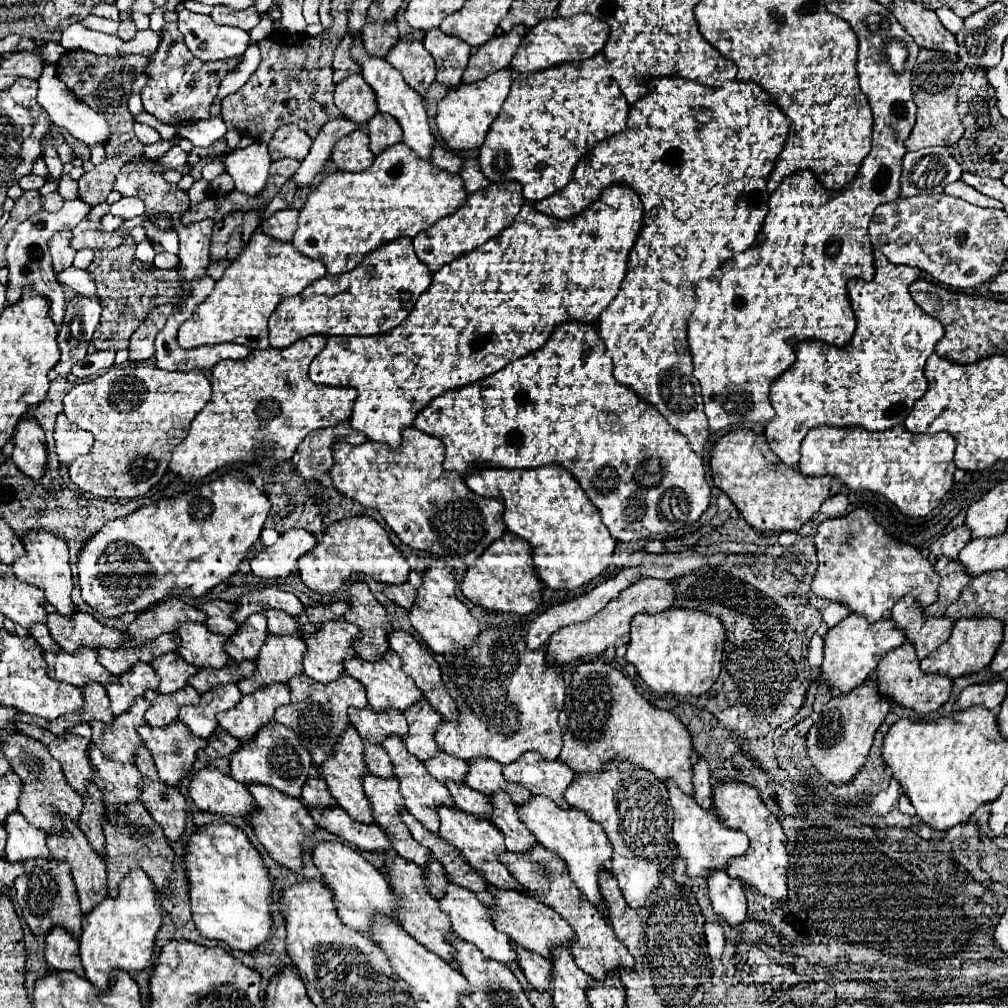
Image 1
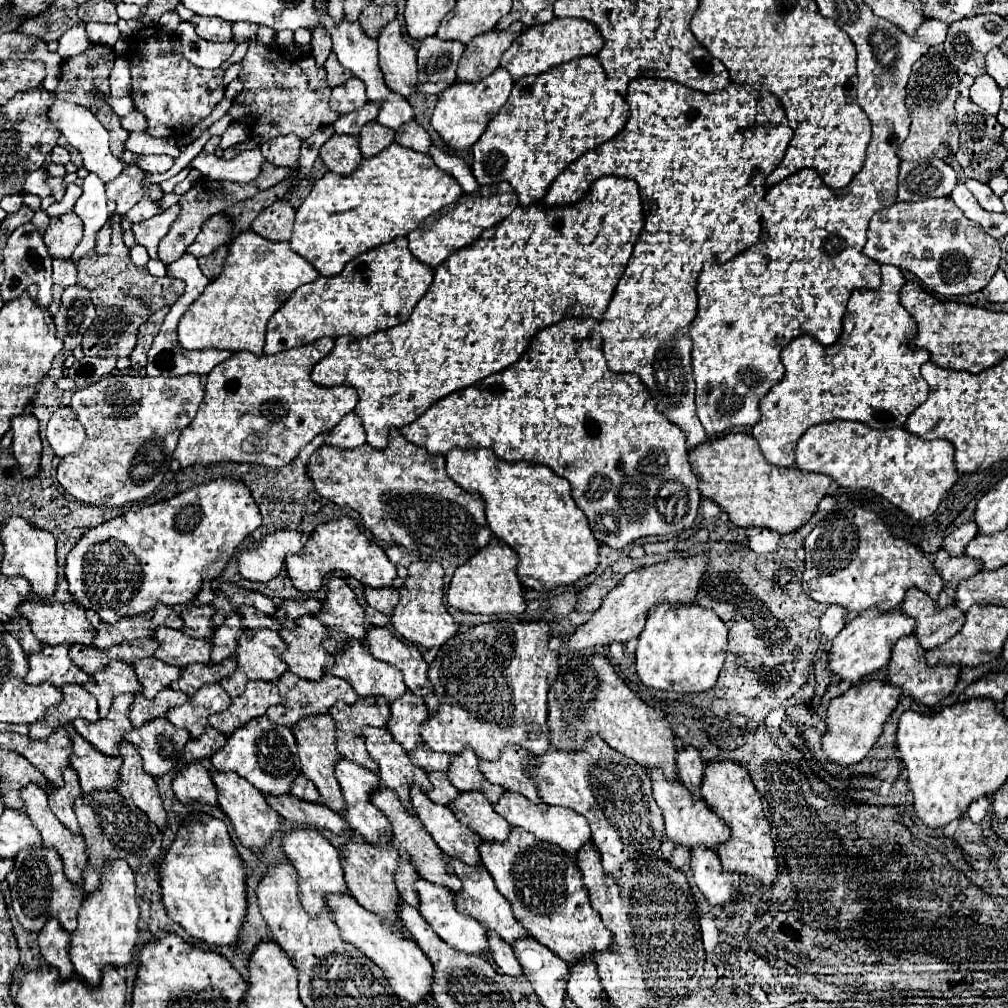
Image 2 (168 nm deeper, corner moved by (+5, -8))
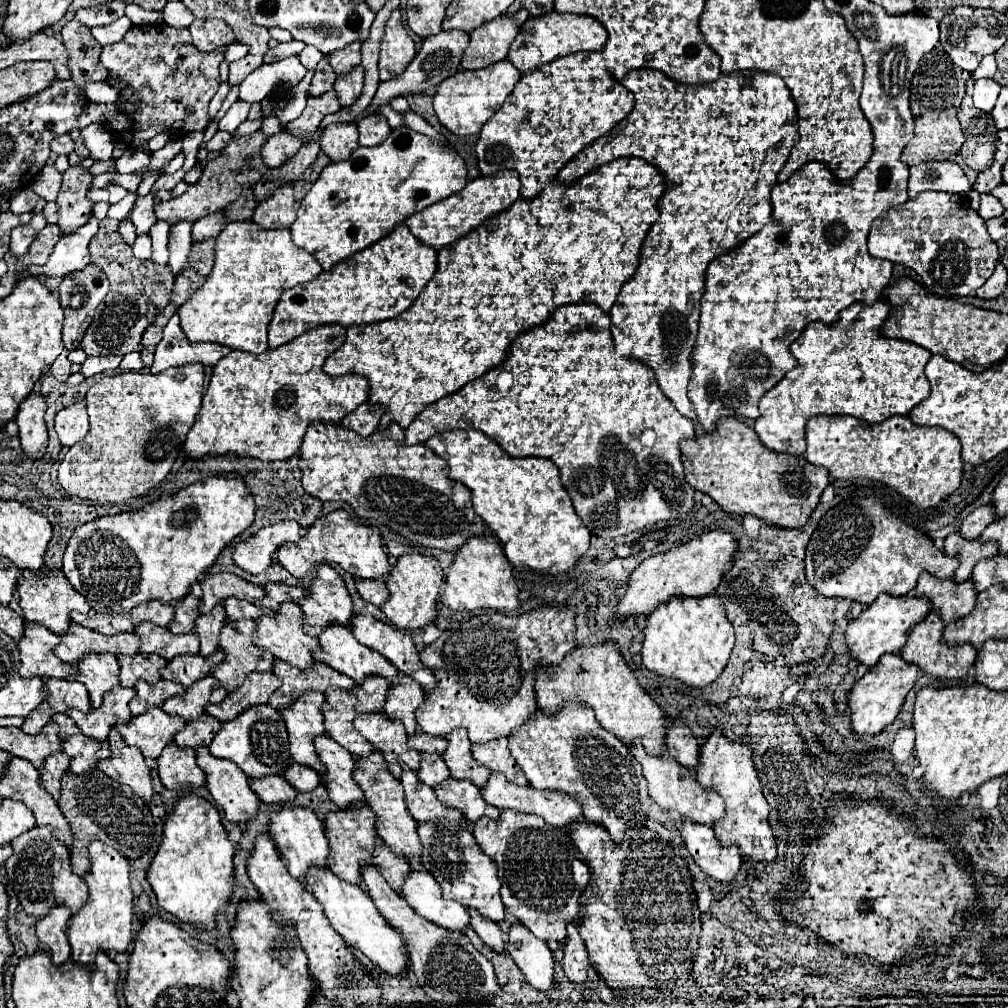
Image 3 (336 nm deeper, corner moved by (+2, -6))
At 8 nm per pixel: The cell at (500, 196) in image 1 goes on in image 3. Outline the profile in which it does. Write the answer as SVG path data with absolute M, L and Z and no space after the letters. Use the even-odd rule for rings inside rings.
M503 170L499 174L493 176L481 176L471 180L461 192L433 204L427 206L421 212L415 212L413 216L407 218L407 226L409 230L417 236L417 240L425 246L431 246L435 250L441 250L447 244L453 244L455 240L467 236L473 228L477 228L479 224L483 224L487 218L503 212L505 208L509 208L511 204L517 202L519 198L519 174L513 170Z

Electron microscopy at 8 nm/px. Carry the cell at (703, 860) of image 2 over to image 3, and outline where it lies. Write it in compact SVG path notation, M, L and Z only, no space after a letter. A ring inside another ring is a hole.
M683 820L681 836L689 854L709 878L729 884L737 876L743 862L743 858L739 856L739 848L723 848L715 838L713 828Z

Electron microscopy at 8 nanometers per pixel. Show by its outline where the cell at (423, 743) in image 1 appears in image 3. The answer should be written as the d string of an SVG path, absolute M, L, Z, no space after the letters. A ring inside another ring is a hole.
M401 676L399 684L389 688L387 702L385 702L385 714L393 720L401 720L407 728L407 734L417 732L417 720L415 712L425 700L423 688L409 676Z

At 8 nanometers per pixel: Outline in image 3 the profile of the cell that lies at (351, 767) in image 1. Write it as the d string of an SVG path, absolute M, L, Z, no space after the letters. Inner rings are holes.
M305 692L293 706L281 710L283 720L287 724L289 748L293 760L317 770L319 776L325 774L325 768L315 752L313 740L325 734L325 722L321 710L323 704L325 696L321 692Z

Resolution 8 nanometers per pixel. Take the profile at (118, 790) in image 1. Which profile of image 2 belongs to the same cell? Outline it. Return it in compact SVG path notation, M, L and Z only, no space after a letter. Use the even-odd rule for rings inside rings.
M72 724L66 726L72 740L70 766L78 772L82 794L90 794L92 790L112 790L118 782L120 756L106 756L90 746L88 740L80 738Z

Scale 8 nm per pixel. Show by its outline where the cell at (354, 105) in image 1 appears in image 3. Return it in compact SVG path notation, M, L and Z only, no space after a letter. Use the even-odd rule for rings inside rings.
M355 66L347 76L337 78L335 82L335 92L337 92L337 100L341 106L351 106L363 90L363 68Z

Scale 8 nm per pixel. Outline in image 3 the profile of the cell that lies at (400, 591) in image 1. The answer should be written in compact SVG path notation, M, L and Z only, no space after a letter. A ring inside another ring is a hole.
M357 580L357 592L365 602L371 602L375 606L381 606L389 596L383 580Z

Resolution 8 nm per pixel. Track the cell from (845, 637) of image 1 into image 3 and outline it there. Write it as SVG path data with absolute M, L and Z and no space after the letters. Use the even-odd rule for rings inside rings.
M879 594L879 598L871 606L867 606L857 620L849 622L845 630L847 648L853 654L853 658L857 658L863 666L873 668L883 654L887 652L899 654L899 650L905 646L911 628L917 626L929 612L931 612L931 604L927 598L915 598L915 596L895 598L895 596Z

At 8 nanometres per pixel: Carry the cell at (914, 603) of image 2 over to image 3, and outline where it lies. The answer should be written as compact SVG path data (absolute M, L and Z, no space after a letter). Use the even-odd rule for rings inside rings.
M923 572L915 586L915 596L929 598L933 612L939 612L939 618L945 624L951 624L955 618L963 618L973 610L977 592L971 580L955 584L953 578L939 580Z

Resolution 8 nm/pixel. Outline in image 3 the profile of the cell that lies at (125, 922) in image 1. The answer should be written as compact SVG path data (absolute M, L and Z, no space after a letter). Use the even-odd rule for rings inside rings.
M95 840L89 844L89 860L91 870L85 876L89 886L89 900L85 906L69 918L69 944L71 944L71 960L77 964L93 964L99 950L107 952L127 952L129 942L133 940L131 924L133 924L133 890L129 884L129 862L115 848Z

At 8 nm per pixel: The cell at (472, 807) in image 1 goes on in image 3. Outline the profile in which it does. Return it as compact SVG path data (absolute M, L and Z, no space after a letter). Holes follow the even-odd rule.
M425 752L421 754L421 768L417 770L417 776L423 784L427 784L429 788L435 788L437 784L449 778L449 768L445 766L441 756Z

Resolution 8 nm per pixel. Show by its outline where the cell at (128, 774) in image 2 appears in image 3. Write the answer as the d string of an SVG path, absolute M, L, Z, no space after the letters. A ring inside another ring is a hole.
M111 728L109 732L109 746L111 746L111 758L103 760L97 768L105 772L109 778L117 780L119 784L127 784L139 798L145 802L153 800L153 786L151 786L151 770L145 764L139 748L127 746L121 740L121 734L117 728Z

